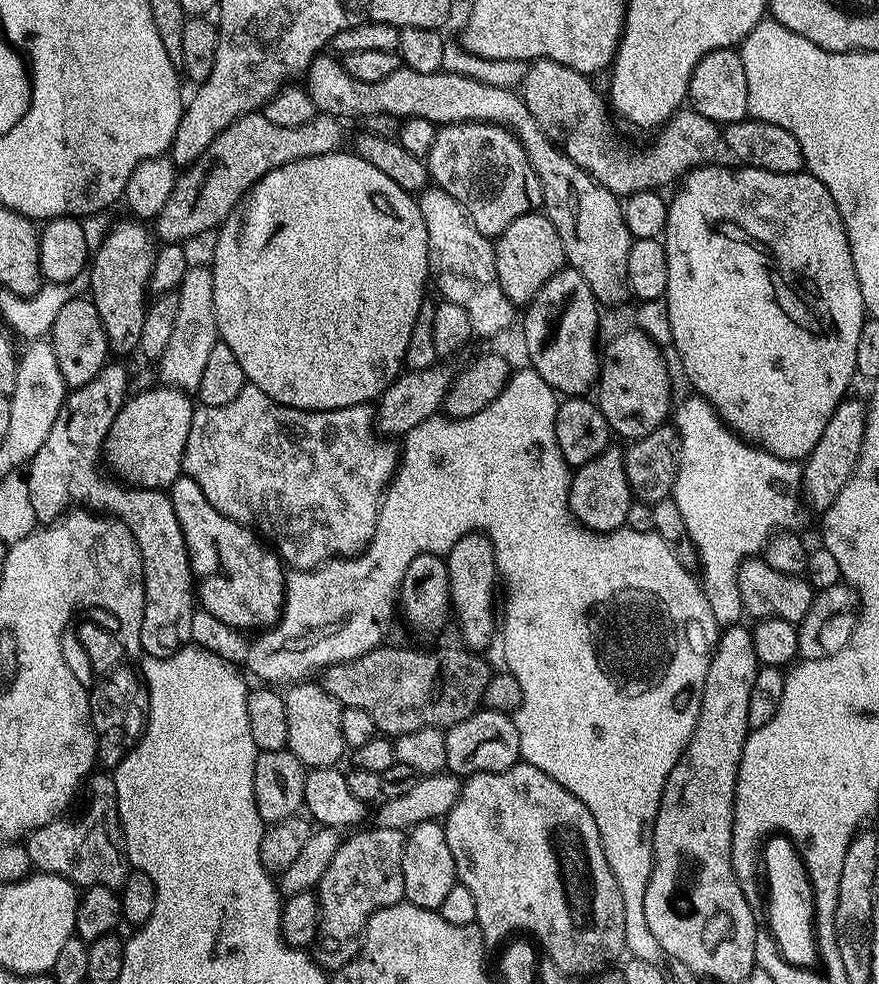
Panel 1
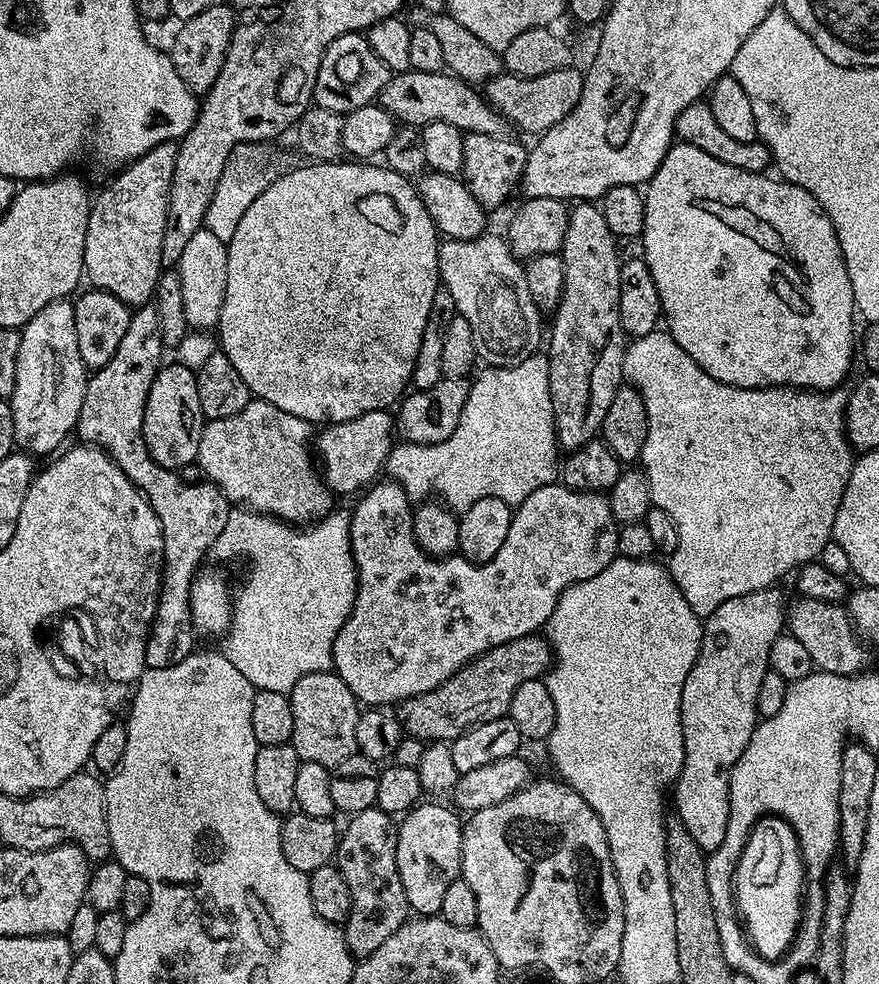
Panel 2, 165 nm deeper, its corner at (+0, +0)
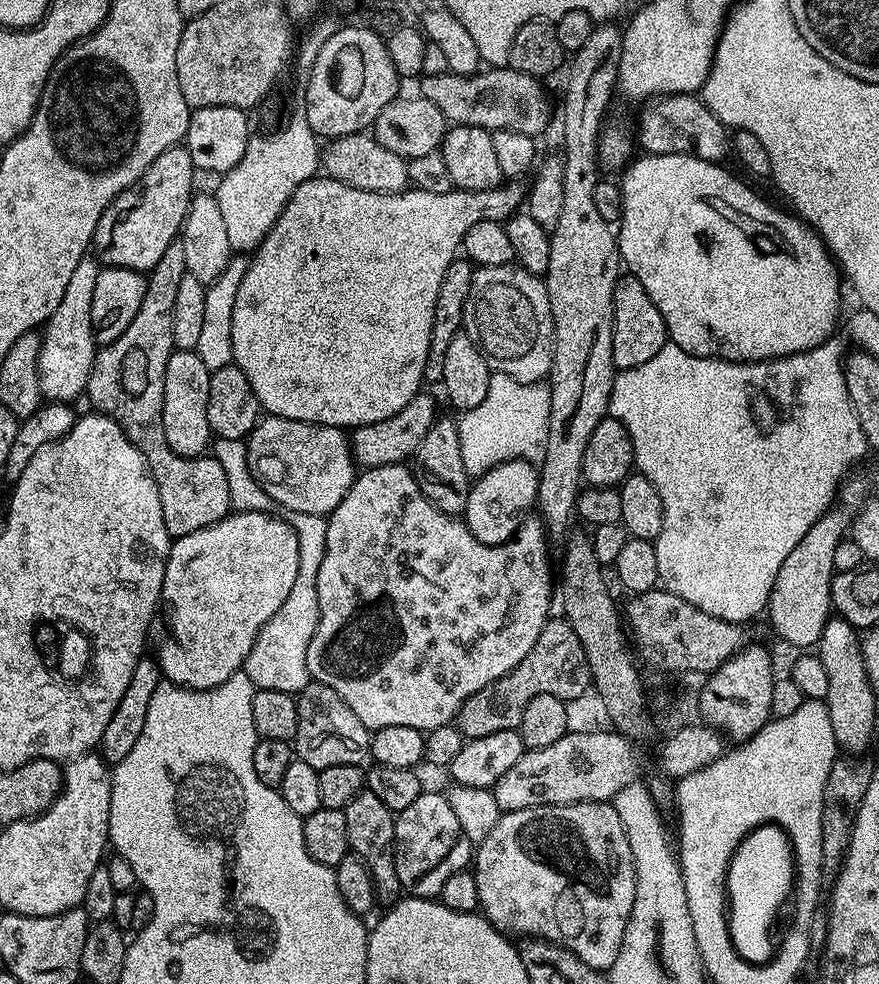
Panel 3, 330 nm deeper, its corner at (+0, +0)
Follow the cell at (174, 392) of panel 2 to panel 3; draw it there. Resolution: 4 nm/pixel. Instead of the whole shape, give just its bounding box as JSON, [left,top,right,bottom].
[162,350,213,456]

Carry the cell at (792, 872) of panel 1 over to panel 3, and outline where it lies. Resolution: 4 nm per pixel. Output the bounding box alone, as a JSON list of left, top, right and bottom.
[725,823,794,964]

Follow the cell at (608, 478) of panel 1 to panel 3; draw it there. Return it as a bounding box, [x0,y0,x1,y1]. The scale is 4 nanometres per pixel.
[306,463,554,734]

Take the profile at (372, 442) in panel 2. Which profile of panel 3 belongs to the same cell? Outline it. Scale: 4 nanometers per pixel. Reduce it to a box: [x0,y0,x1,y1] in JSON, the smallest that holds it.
[246,415,358,517]

